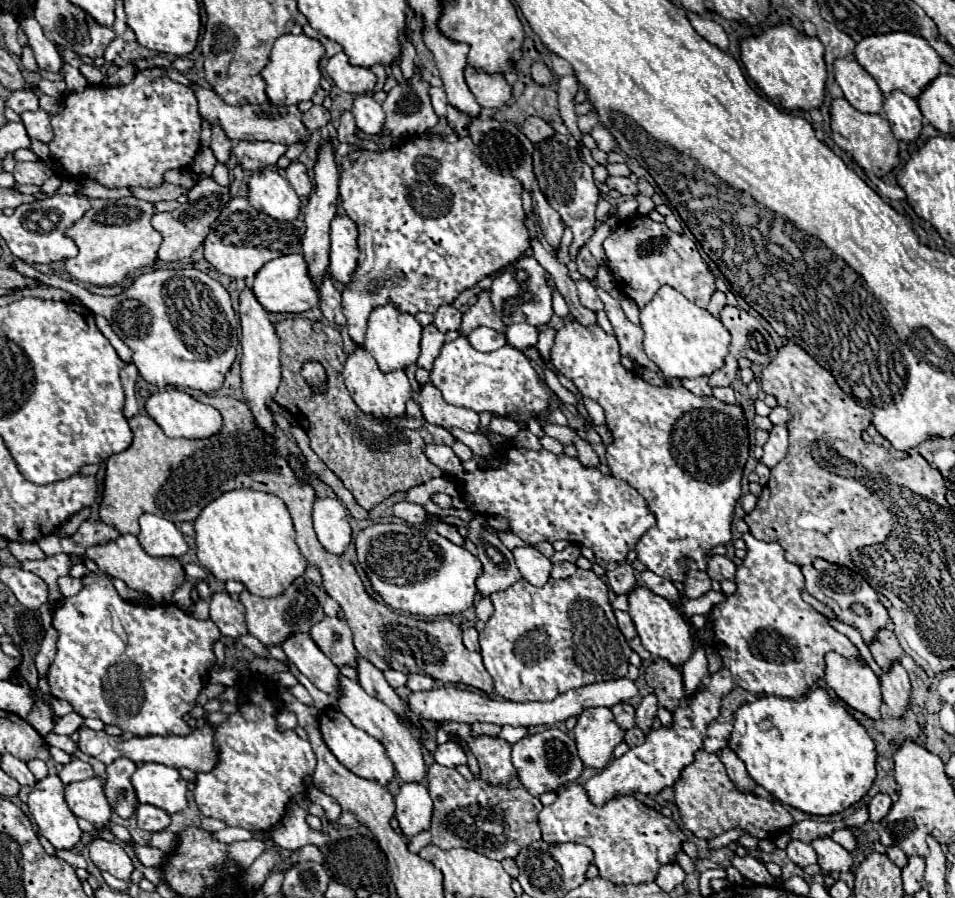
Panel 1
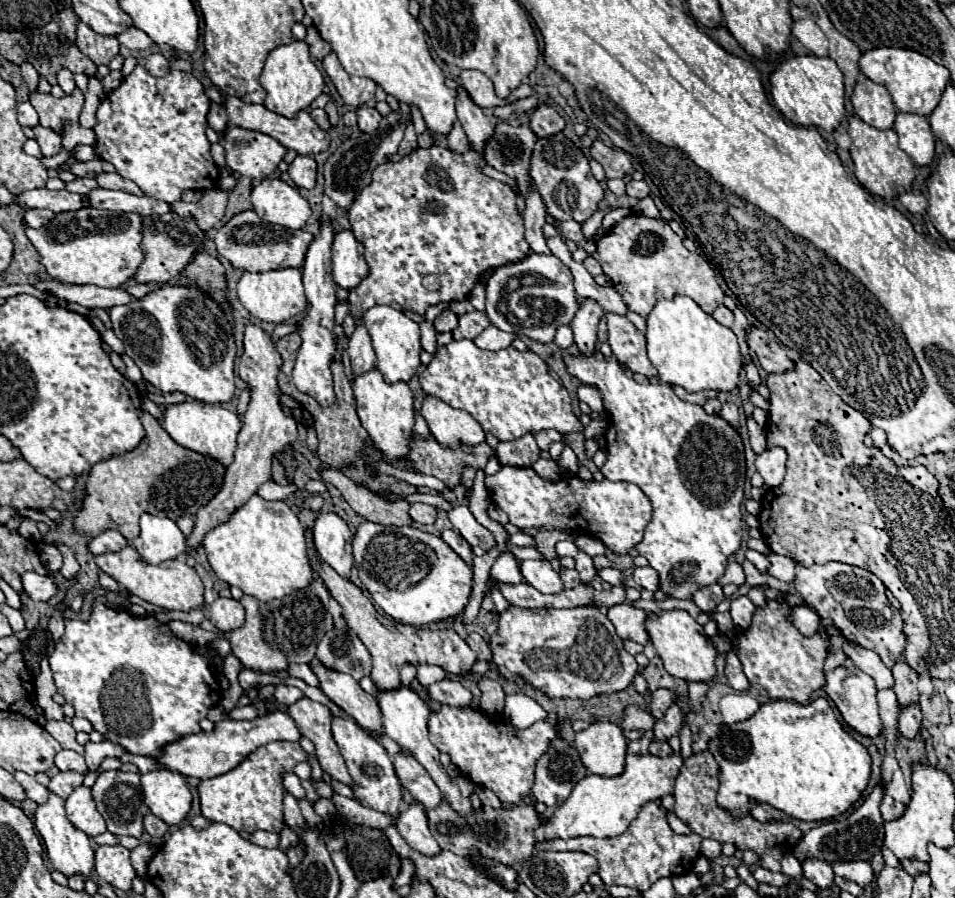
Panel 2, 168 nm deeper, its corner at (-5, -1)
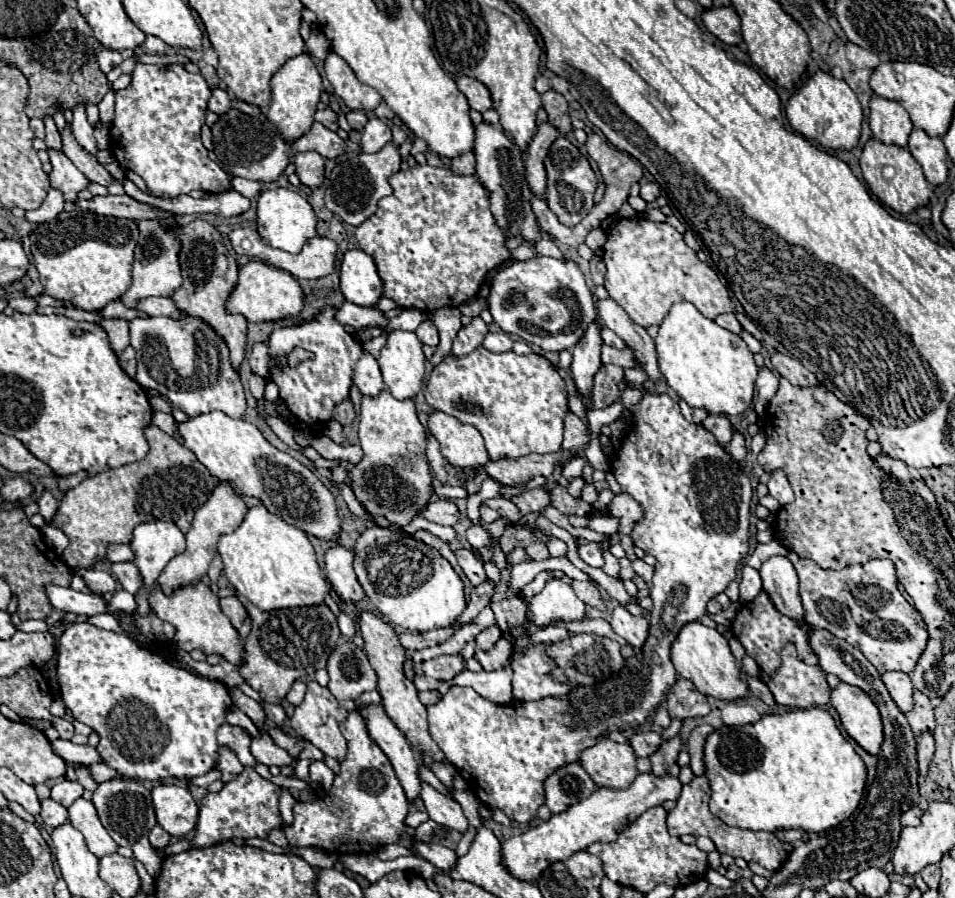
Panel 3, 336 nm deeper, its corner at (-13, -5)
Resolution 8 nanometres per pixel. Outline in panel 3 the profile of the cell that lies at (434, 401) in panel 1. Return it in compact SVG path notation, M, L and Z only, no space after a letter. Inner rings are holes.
M433 411L429 415L429 433L441 443L443 457L461 469L477 469L489 461L481 433L473 425L461 425L447 413Z

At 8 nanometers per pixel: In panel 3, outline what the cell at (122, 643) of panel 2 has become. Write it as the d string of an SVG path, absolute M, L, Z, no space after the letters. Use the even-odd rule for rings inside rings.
M91 623L71 625L59 637L57 679L61 699L71 709L73 717L89 725L99 737L97 751L103 761L127 779L189 779L205 775L215 767L219 745L215 731L225 723L225 713L231 707L231 697L221 681L201 677L183 667L171 665L171 655L165 647L143 647L131 637L115 631L99 629Z

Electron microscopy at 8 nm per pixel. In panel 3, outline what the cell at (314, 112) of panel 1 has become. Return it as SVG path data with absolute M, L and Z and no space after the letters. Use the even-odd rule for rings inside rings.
M329 107L317 111L317 113L315 113L315 121L323 123L323 125L325 125L327 129L331 129L331 131L337 131L337 129L339 129L339 125L337 125L337 113L331 111Z

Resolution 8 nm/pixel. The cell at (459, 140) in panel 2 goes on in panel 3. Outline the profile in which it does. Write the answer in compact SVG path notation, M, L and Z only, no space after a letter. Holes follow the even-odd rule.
M461 153L461 157L453 157L451 159L451 171L457 175L475 173L475 155L473 153Z

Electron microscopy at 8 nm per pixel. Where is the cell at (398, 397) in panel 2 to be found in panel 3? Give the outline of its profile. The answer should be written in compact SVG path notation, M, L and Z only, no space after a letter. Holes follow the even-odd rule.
M387 389L381 391L377 397L363 397L361 399L361 423L359 423L359 439L365 451L363 461L355 465L351 471L353 479L353 493L363 503L363 507L371 515L383 515L393 523L405 525L409 523L417 511L421 511L431 499L431 465L425 457L425 427L421 425L413 399L395 399Z

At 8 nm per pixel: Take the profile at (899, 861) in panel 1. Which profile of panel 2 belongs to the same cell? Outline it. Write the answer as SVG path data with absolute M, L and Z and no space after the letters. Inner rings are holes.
M901 861L901 865L903 865L903 869L911 875L911 877L917 877L917 875L921 875L921 873L927 873L929 871L929 865L927 863L921 863L921 861Z

